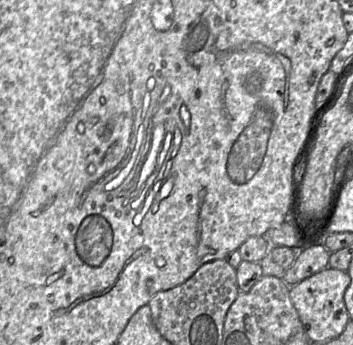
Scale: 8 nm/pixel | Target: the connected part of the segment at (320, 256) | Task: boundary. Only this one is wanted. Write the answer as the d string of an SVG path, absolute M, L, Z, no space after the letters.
M323 244L297 253L295 261L285 271L282 279L289 286L298 284L303 279L329 267L330 254L331 252Z

